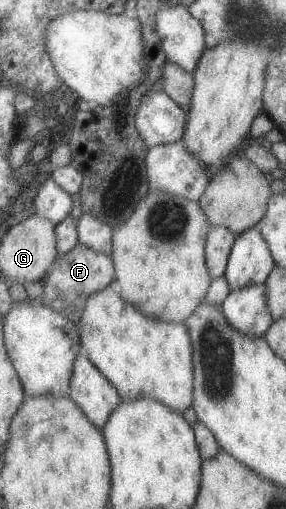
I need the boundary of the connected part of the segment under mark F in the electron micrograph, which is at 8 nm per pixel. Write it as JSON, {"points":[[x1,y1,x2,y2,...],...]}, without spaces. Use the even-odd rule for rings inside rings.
{"points":[[78,242,67,255,61,255,55,260,51,272,43,280,44,293,41,300,78,326,87,298,111,284,115,284,112,256,92,250]]}

